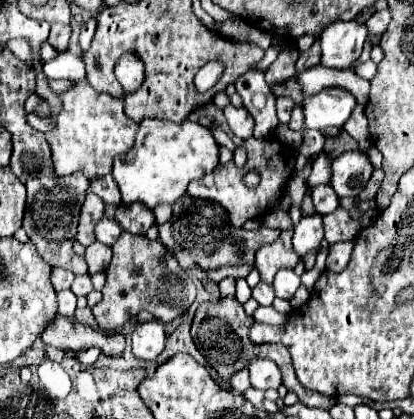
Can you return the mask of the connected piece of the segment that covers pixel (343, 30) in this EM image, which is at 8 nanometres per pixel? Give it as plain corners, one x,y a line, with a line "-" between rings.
333,20
325,26
321,40
321,64
327,68
349,68
359,60
363,42
367,38
367,26
355,20

